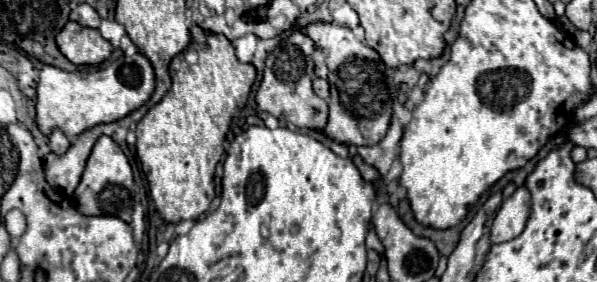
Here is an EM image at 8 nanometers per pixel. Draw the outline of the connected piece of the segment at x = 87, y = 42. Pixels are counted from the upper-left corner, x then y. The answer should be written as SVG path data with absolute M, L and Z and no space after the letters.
M68 22L56 36L60 52L72 64L100 64L112 54L108 40L94 28L84 28L76 22Z

